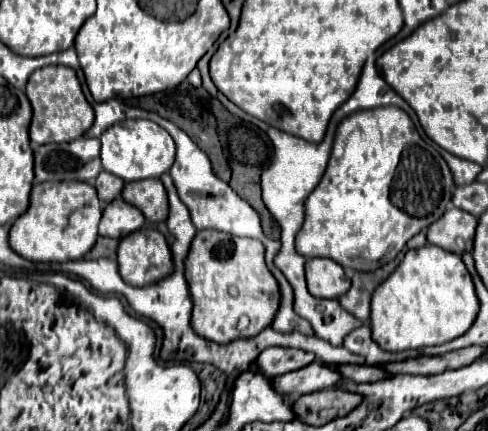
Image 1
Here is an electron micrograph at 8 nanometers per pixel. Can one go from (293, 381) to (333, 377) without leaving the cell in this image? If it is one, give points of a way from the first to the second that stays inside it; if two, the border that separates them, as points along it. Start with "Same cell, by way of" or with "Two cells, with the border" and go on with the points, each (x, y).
Same cell, by way of (307, 385)

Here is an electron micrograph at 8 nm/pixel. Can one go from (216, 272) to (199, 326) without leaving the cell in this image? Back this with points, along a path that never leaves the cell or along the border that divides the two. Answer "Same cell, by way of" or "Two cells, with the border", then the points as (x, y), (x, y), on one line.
Same cell, by way of (220, 308), (206, 323)

